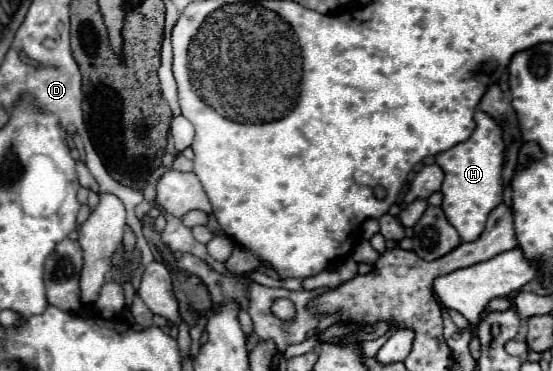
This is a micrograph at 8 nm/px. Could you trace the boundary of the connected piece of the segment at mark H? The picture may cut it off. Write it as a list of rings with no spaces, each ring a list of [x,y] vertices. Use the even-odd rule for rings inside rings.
[[[475,111],[475,131],[471,137],[449,151],[443,151],[435,157],[435,161],[445,171],[443,181],[443,211],[449,223],[459,231],[463,241],[475,241],[487,221],[487,215],[501,203],[503,187],[501,187],[501,169],[503,169],[503,139],[501,127],[495,119],[485,115],[483,111]]]

